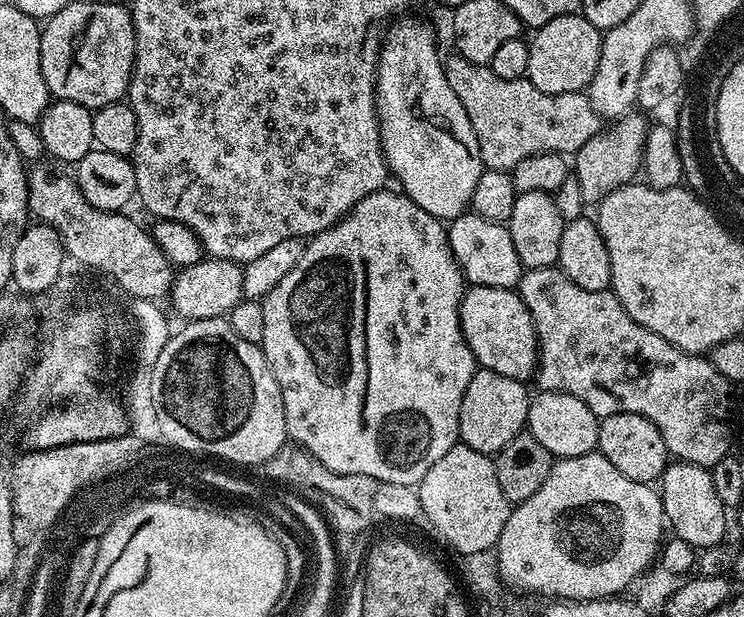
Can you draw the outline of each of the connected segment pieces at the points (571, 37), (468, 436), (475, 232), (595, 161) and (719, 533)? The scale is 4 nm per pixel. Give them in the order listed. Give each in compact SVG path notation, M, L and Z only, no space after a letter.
M583 14L559 16L546 26L535 29L528 40L530 66L526 79L546 94L584 92L598 70L601 29L591 24Z
M485 368L477 370L474 378L470 378L470 386L466 386L466 394L462 394L462 410L458 418L459 443L470 446L470 450L478 450L479 452L489 454L500 452L502 446L506 446L506 442L514 439L519 432L525 431L528 423L528 402L530 399L528 387L529 385L525 381L506 378L506 374L494 374L494 370L486 370Z
M471 210L454 218L447 225L448 241L454 258L460 263L464 279L469 285L498 286L515 289L520 283L526 269L514 250L514 238L510 238L507 223L498 220L487 220Z
M636 115L619 117L615 123L605 127L594 138L590 138L586 146L574 153L574 174L578 178L579 188L582 189L585 205L599 205L606 198L606 194L637 179L644 163L644 143L648 138L650 124Z
M683 462L669 463L664 475L658 481L660 499L664 502L664 518L667 527L675 536L690 542L697 550L714 547L726 540L724 531L728 528L728 520L724 517L726 505L718 498L718 490L714 490L712 473L707 468Z

